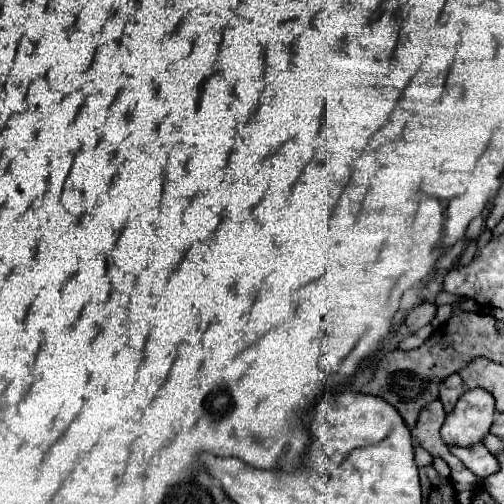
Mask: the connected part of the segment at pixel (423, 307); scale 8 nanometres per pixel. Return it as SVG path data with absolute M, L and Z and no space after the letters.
M422 302L422 304L414 306L414 308L408 312L408 316L406 316L404 324L408 326L408 330L410 330L410 332L416 332L416 330L420 330L422 326L430 324L430 320L434 318L434 314L436 314L436 304Z

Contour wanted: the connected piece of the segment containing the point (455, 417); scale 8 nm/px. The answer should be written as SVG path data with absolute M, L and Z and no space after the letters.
M472 388L464 392L462 398L458 398L454 410L446 414L442 424L442 438L448 446L478 444L490 432L494 416L496 408L492 394L484 388Z

